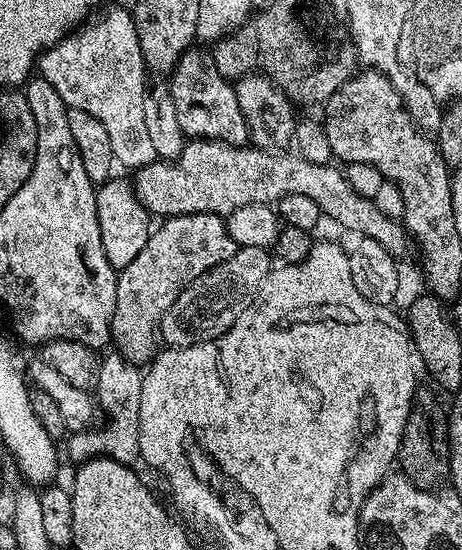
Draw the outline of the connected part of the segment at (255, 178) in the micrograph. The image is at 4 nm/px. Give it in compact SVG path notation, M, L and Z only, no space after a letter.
M195 138L187 141L178 158L149 162L137 167L133 174L132 185L136 196L154 216L225 216L236 212L236 208L244 208L244 204L269 206L278 203L284 196L299 194L316 200L323 214L338 220L341 229L357 236L371 237L392 255L401 256L412 246L412 239L401 221L380 212L373 198L352 192L352 184L348 184L345 173L337 165L312 164L312 160L304 160L296 152L259 150L253 144L233 146L207 138Z

